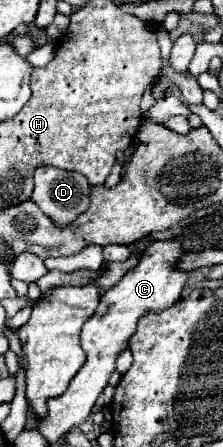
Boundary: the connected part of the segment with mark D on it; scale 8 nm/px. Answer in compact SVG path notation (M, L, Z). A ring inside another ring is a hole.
M41 166L35 170L33 180L35 180L35 190L31 194L31 200L61 228L73 222L79 214L83 214L89 208L91 186L83 174L59 170L53 166Z

